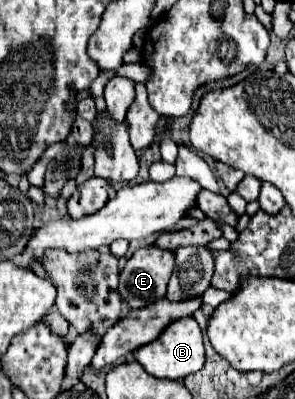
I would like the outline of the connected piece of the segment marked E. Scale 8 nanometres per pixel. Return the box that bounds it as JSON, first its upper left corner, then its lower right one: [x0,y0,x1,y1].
[120,245,174,309]

